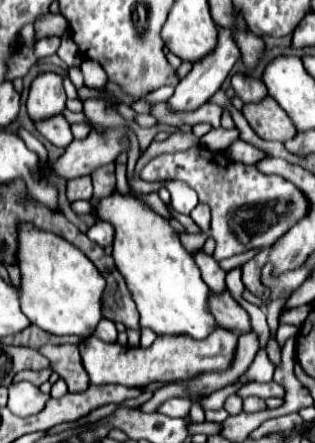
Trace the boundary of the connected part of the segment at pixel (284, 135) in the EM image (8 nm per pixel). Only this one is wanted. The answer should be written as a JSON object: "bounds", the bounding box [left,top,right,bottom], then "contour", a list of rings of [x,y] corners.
{"bounds":[243,97,297,143],"contour":[[[265,97],[255,105],[245,105],[243,115],[261,139],[285,143],[297,135],[293,121],[283,113],[283,109],[279,109],[279,105],[271,97]]]}

